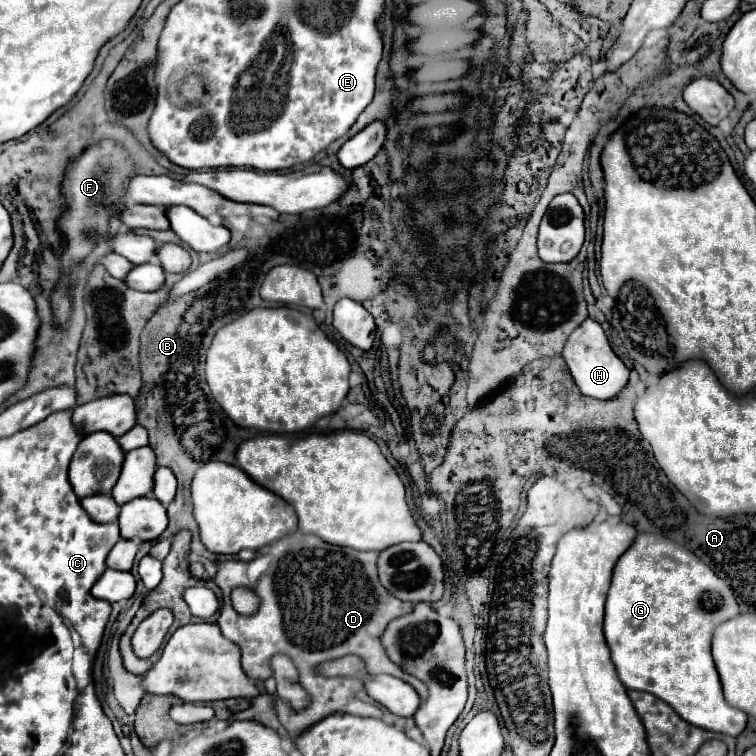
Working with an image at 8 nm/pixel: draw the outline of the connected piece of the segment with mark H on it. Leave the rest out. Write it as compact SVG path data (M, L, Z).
M586 318L568 336L568 340L564 344L564 350L562 350L562 356L566 360L566 366L568 366L574 382L578 384L582 394L586 394L586 396L604 400L604 398L610 398L610 396L618 394L624 388L624 384L628 382L628 368L624 366L624 362L610 348L602 326L592 318Z

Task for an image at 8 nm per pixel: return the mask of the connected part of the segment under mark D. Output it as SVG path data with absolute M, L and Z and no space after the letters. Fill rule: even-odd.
M294 532L270 544L270 566L252 584L248 578L248 564L242 560L216 560L218 572L212 578L220 586L224 602L218 626L222 634L236 642L242 650L242 668L248 678L260 688L272 676L270 660L274 654L286 654L294 662L300 684L312 696L310 708L294 712L276 698L276 712L288 734L296 736L314 722L334 712L348 712L356 716L376 716L376 712L356 712L356 692L362 690L358 678L326 678L316 674L316 668L328 660L342 658L348 654L360 656L366 664L368 674L390 674L408 682L422 702L428 698L424 682L408 676L404 670L392 664L380 644L380 636L388 626L388 620L402 616L412 610L412 604L396 600L390 592L384 592L376 576L376 552L354 550L328 544L318 536L304 536ZM236 586L248 586L260 596L260 610L252 616L240 616L234 612L230 592Z

